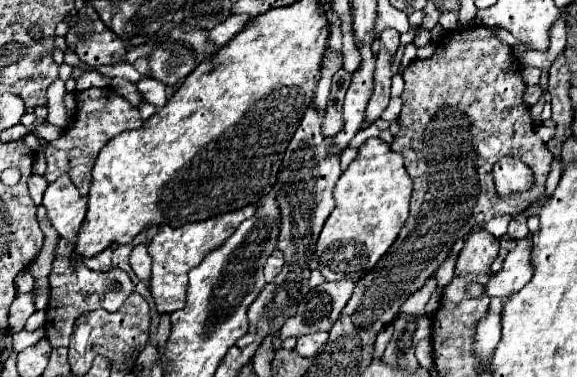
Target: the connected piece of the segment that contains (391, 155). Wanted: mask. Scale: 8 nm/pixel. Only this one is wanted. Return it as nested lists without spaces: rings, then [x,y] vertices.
[[[369,138],[357,158],[335,184],[335,210],[327,218],[317,240],[315,256],[325,280],[361,278],[397,240],[409,216],[409,198],[413,182],[405,172],[403,156],[393,152],[381,138]]]

